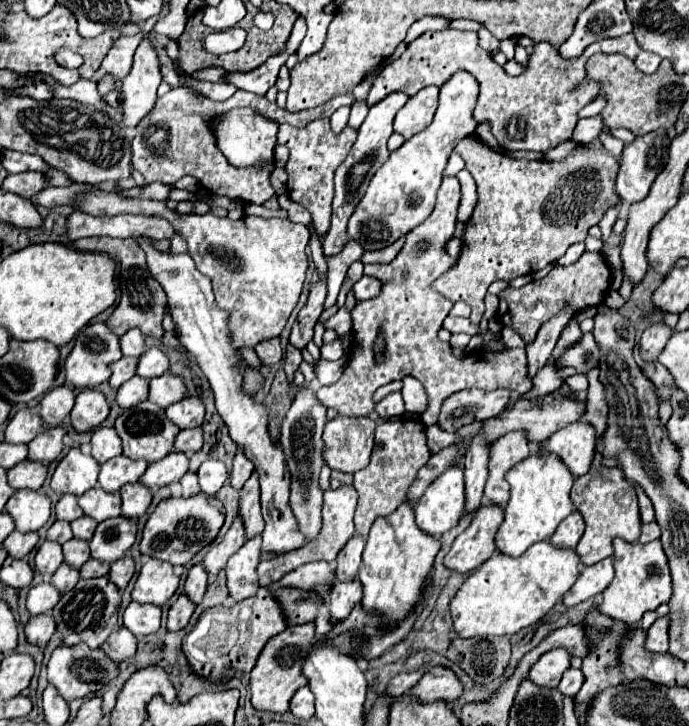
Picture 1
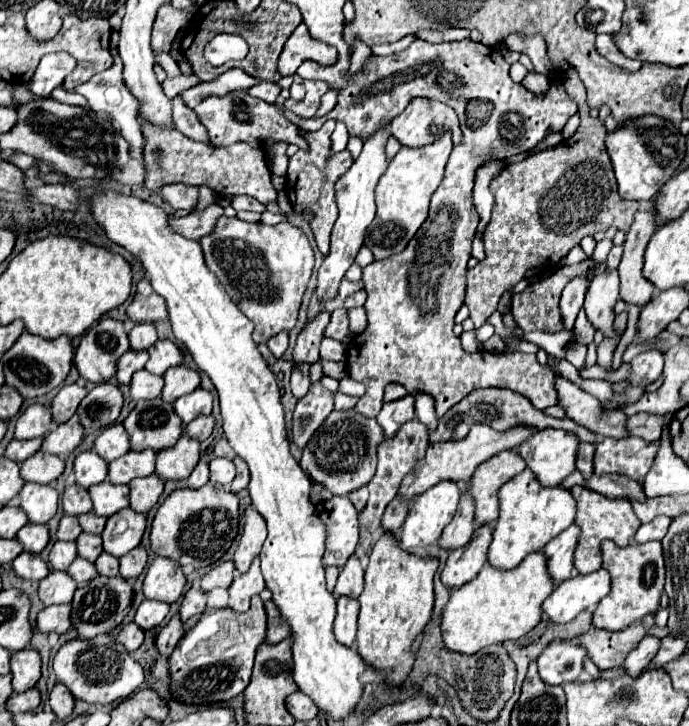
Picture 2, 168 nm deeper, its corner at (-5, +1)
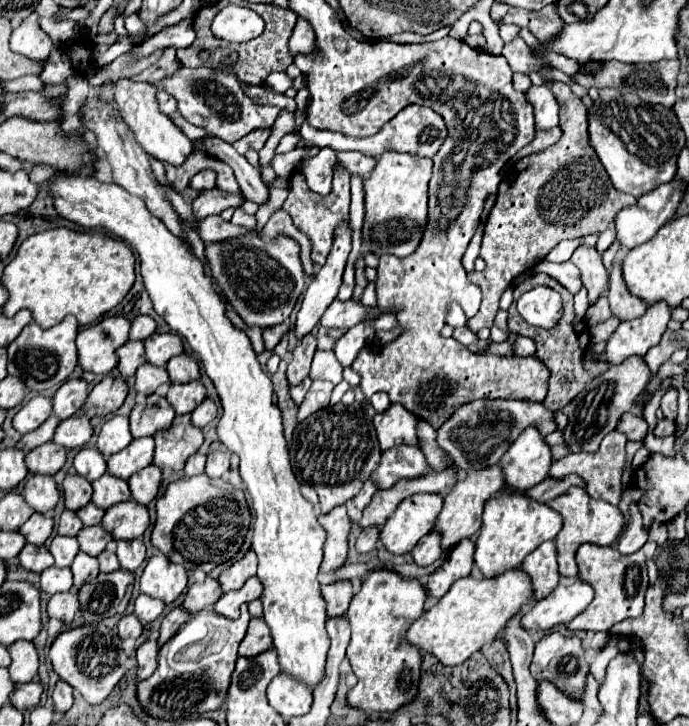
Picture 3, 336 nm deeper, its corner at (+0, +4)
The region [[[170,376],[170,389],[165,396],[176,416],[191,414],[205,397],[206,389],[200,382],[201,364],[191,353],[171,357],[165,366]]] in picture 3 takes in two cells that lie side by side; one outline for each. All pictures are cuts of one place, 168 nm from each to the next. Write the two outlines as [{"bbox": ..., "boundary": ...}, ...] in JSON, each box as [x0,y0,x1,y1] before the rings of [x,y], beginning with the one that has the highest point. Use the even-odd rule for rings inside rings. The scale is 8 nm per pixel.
[{"bbox":[165,352,201,383],"boundary":[[[183,352],[181,355],[171,357],[165,367],[171,383],[190,383],[199,380],[201,376],[201,364],[191,353]]]},{"bbox":[165,380,207,416],"boundary":[[[200,380],[171,383],[169,388],[165,399],[172,405],[176,416],[191,414],[207,397],[207,391]]]}]

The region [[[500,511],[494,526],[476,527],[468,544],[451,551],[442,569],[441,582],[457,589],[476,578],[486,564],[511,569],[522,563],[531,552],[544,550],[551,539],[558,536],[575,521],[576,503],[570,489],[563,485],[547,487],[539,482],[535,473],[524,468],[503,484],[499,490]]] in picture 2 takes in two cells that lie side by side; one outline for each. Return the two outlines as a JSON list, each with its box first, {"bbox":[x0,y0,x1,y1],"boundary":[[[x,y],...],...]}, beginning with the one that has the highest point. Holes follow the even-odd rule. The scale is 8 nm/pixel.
[{"bbox":[488,467,576,568],"boundary":[[[528,467],[503,484],[498,497],[500,511],[488,548],[488,563],[496,568],[518,566],[531,552],[543,551],[551,539],[575,521],[576,503],[570,489],[563,485],[547,487],[541,484]]]},{"bbox":[441,525,494,589],"boundary":[[[481,525],[476,527],[468,544],[451,551],[442,569],[441,582],[449,588],[457,589],[476,578],[488,564],[488,548],[491,545],[494,527]]]}]

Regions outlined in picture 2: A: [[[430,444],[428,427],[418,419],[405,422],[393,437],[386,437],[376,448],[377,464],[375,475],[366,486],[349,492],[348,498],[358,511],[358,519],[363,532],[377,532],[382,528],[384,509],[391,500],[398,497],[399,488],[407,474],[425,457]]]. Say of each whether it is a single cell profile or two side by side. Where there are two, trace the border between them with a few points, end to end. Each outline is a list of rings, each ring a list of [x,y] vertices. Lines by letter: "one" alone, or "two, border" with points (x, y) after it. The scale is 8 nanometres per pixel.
A: two, border (366, 485), (367, 501), (358, 511)

